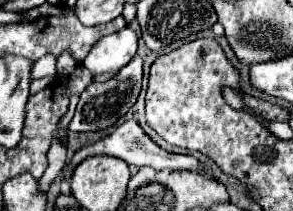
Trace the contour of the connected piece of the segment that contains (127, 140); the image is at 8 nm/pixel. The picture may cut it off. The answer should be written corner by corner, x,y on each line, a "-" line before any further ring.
129,119
129,121
125,121
123,125
119,125
111,135
107,135
107,137
103,137
103,139
99,139
99,141
95,141
95,143
89,143
89,145
85,145
85,147
79,147
77,149
77,153
73,153
73,157
71,157
71,161
69,161
69,165
61,171
61,175
63,175
63,179
69,179
71,177
71,173
73,173
73,169
83,161
83,159
87,159
87,157
93,157
93,155
113,155
113,157
119,157
119,159
123,159
125,163
129,163
129,165
135,165
135,167
145,167
145,165
149,165
149,167
153,167
153,169
173,169
173,171
197,171
197,173
203,173
203,175
211,175
211,171
199,161
199,159
195,159
193,155
179,155
179,153
167,153
165,149
161,149
143,129
141,129
141,125
135,121
135,119

